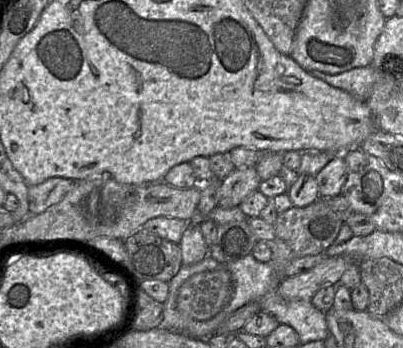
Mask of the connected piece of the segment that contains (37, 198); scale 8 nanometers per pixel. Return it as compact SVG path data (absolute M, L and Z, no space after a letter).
M52 177L28 187L30 214L40 214L50 206L59 203L73 189L74 180Z

